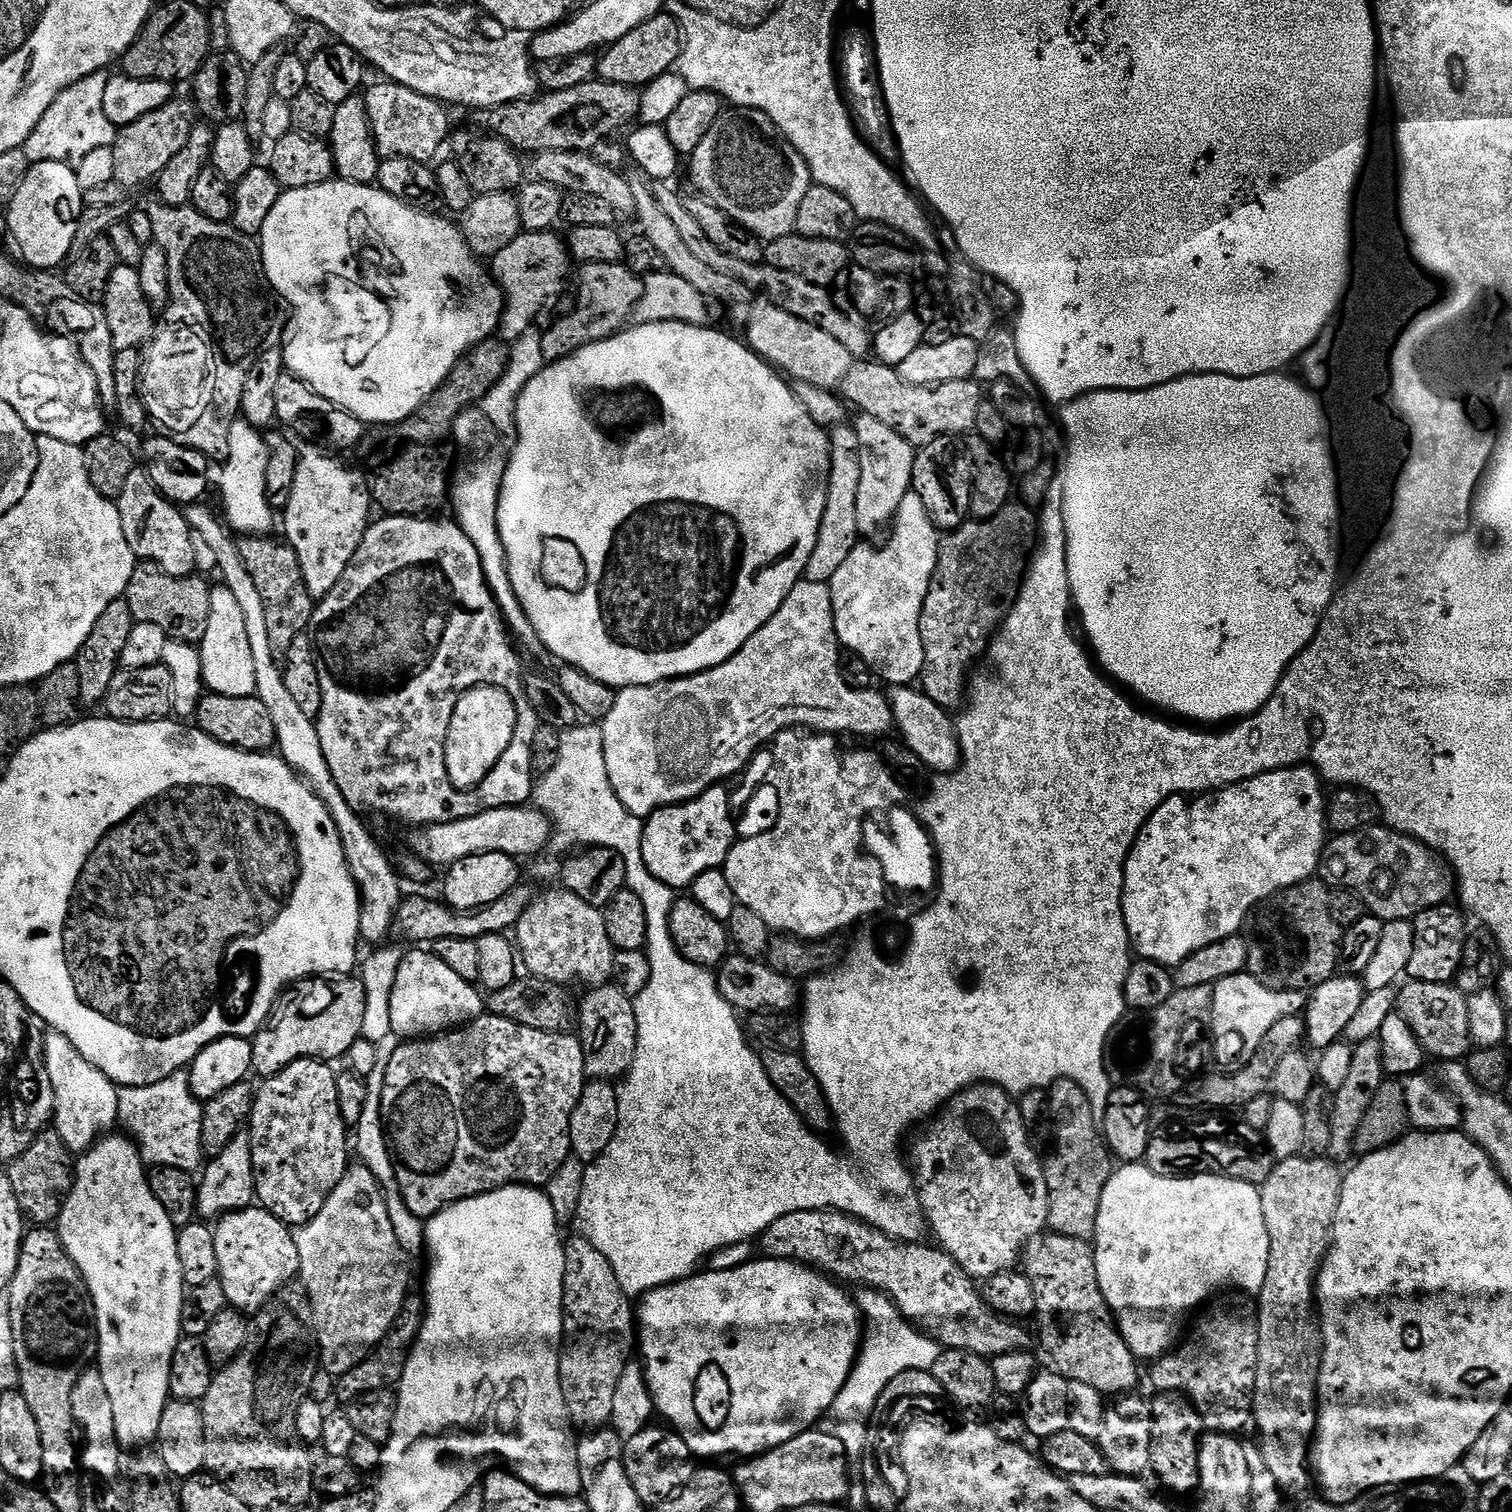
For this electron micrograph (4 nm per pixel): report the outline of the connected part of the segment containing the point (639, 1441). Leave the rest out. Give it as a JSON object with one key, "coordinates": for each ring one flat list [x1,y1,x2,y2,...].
{"coordinates":[[663,1427,643,1428,638,1434,627,1437,624,1444,624,1469,630,1478,630,1486,634,1486,638,1498,648,1506,655,1505,671,1492,678,1491,686,1482,690,1482,694,1471,692,1451,680,1437,680,1433,671,1427]]}

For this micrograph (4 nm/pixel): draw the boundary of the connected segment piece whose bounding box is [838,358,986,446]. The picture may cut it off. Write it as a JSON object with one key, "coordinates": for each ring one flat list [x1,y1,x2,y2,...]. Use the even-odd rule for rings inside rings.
{"coordinates":[[861,359,848,371,848,377,840,384,838,392,849,405,857,409,857,413,878,418,878,422,886,422,890,430,898,430,902,438,906,438,913,446,929,444,939,436,959,437,960,432,971,433,975,429,978,417,978,406,986,400,985,394,980,393,981,385,975,379,967,378,960,381,942,381,940,384,912,385,895,367,877,362,875,359]]}

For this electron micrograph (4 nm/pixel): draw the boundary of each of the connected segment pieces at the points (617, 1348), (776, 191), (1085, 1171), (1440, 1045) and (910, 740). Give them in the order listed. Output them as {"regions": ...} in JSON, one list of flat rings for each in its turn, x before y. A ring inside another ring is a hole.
{"regions":[[[582,1234,563,1241,564,1245,564,1335,560,1353,560,1385,566,1402,566,1415,580,1430,600,1430,611,1421,614,1390,629,1363,628,1351,634,1348,634,1304,622,1290,610,1262,594,1250]],[[722,114,690,155,692,184,697,193,730,214,761,241,793,235,798,206,806,198,810,177,803,167,792,169,788,160,768,140,752,129,747,115]],[[1057,1080,1047,1093,1048,1108,1056,1115,1056,1145,1043,1161,1048,1187,1051,1231,1089,1241,1096,1233,1102,1190,1114,1171,1114,1157,1104,1143,1101,1125,1090,1106,1090,1098,1073,1080]],[[1408,980,1405,985,1396,997,1396,1011,1406,1018,1425,1053,1431,1059,1433,1056,1436,1062,1463,1061,1474,1047,1470,1034,1468,996,1455,983]],[[893,684,887,689,888,704,892,707,892,723,899,739,907,744,927,766,929,773,955,772,960,767,960,739,949,709,930,698,912,684]]]}

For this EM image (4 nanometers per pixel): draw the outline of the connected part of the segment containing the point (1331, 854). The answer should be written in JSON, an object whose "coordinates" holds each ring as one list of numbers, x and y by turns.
{"coordinates":[[1387,826,1333,835,1320,855,1318,876,1329,889,1352,889,1363,907,1385,922,1411,920,1422,910,1449,903,1454,896,1451,867,1422,841]]}

